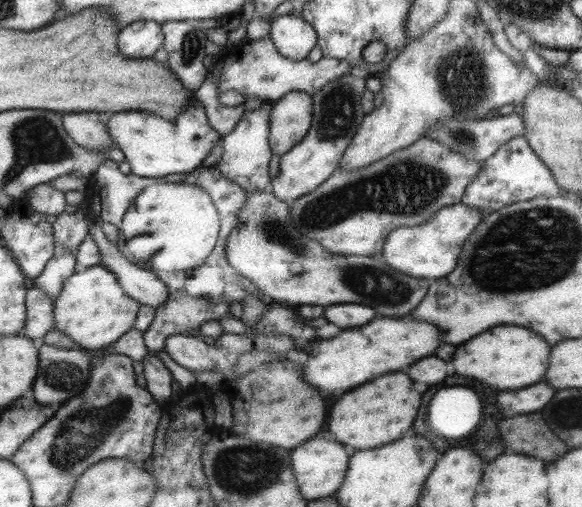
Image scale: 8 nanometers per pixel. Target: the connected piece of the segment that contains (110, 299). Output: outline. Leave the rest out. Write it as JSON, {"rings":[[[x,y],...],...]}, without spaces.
{"rings":[[[102,265],[75,270],[63,282],[59,295],[52,302],[53,329],[87,350],[103,350],[130,331],[140,306],[121,289],[115,275]]]}

